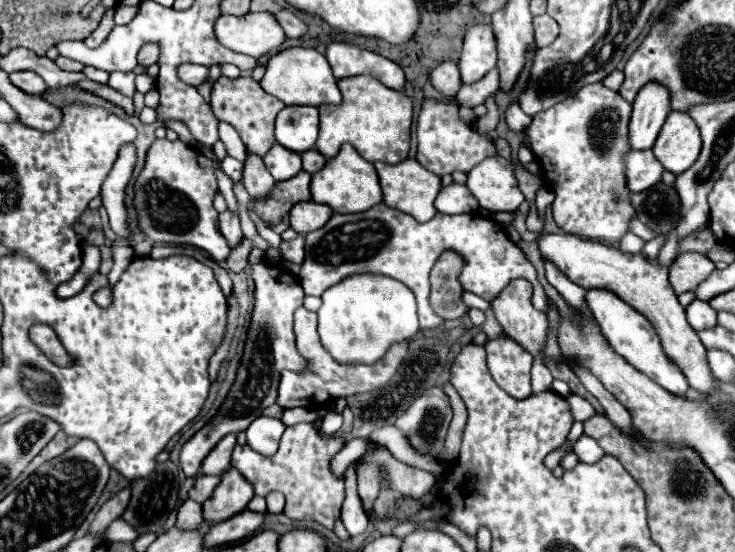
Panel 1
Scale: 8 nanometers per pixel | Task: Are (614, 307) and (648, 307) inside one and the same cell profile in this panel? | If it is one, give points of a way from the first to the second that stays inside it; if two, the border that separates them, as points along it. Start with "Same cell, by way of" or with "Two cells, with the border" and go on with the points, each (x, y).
Two cells, with the border (587, 291), (591, 289), (606, 289), (619, 297), (619, 299), (622, 299), (627, 305), (636, 309), (653, 325), (662, 345)

